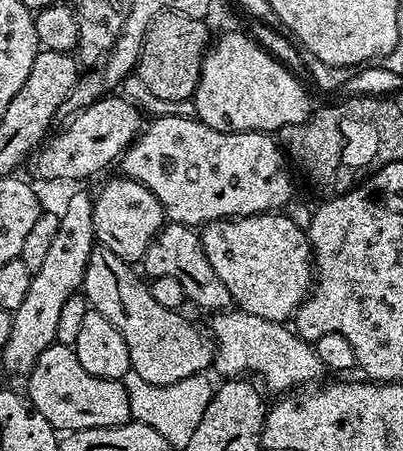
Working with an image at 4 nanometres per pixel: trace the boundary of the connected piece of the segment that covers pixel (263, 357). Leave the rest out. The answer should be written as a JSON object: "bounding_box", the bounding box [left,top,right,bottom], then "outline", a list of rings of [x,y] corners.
{"bounding_box":[210,309,326,395],"outline":[[[241,309],[218,311],[211,317],[210,333],[217,341],[212,367],[223,378],[234,379],[254,373],[266,380],[267,387],[275,395],[282,395],[298,385],[318,380],[326,373],[315,348],[283,322],[262,319]]]}

